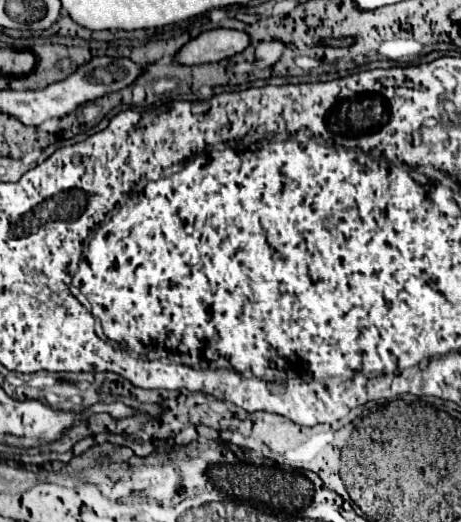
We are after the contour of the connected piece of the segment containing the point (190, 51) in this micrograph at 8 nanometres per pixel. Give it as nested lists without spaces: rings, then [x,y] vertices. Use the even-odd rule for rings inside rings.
[[[213,29],[205,31],[197,39],[189,41],[175,57],[177,63],[183,65],[201,65],[215,63],[237,53],[243,53],[251,43],[249,33],[235,29]]]

